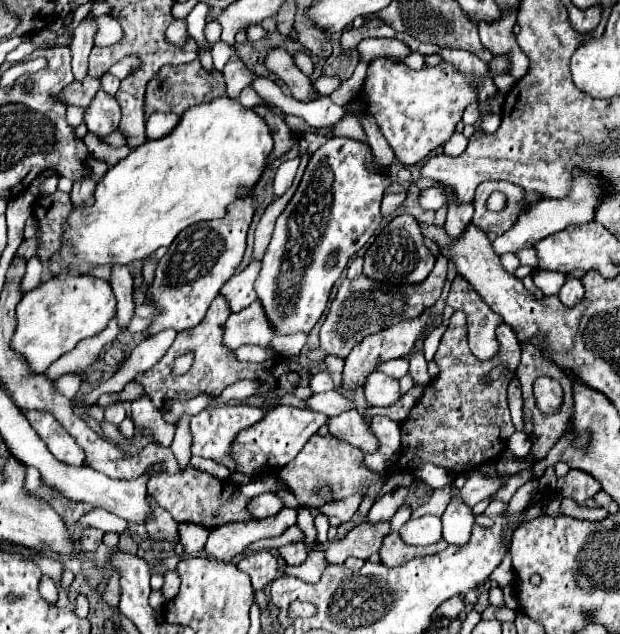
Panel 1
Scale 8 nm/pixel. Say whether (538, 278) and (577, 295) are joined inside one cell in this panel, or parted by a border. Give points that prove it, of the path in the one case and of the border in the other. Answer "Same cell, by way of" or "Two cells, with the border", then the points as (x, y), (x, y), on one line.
Two cells, with the border (557, 296), (557, 293), (559, 293), (559, 289), (563, 287), (567, 279), (567, 276), (569, 276)

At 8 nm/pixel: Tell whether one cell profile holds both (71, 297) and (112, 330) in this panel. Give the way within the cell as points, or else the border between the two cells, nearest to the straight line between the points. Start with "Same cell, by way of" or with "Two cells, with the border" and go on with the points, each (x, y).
Two cells, with the border (60, 358), (70, 354), (72, 350), (76, 350), (76, 346), (80, 342), (84, 342), (85, 339), (94, 337), (97, 333), (103, 331), (115, 315)

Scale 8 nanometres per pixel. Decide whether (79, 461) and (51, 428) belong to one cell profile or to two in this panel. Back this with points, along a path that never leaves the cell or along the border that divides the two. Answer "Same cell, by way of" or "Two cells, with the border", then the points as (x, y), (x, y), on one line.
Same cell, by way of (65, 444)

